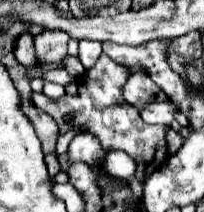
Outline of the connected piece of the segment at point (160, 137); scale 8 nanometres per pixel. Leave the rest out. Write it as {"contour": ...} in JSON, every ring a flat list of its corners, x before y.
{"contour":[[101,55,97,59,97,63,91,69,87,69,85,75,79,79,79,89,75,95,63,95,59,99,49,99,43,93,33,93,31,101,41,111,45,111,47,115,51,115,57,121,61,133,67,133,69,129,87,131,99,139,105,153,125,151,137,163,135,179,139,183,145,183,151,177,151,171,155,171,155,167,161,167,163,159,167,159,169,127,143,123,139,111,125,103,121,89,127,83,129,75,131,73,127,67,121,67,107,55]]}

